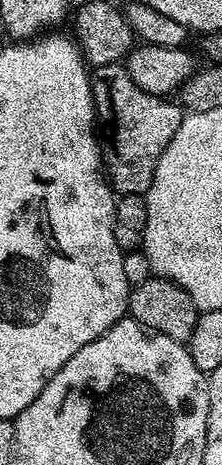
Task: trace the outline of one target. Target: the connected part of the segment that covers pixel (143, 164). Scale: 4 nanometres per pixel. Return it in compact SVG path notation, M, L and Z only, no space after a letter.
M122 64L93 67L90 87L102 160L111 187L119 195L145 195L152 184L156 164L164 148L168 148L168 140L172 140L172 136L176 136L176 128L180 128L184 117L183 107L169 97L136 88L136 84L132 84L132 76L128 76Z

